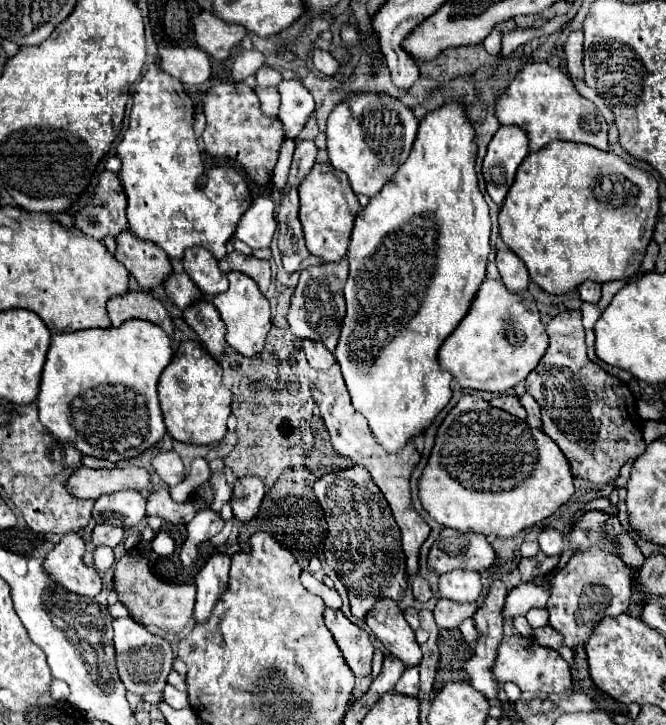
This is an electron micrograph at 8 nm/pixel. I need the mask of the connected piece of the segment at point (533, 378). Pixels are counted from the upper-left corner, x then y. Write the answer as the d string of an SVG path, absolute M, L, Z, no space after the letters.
M563 310L547 324L549 348L539 360L539 368L527 376L525 390L541 406L543 432L561 448L575 476L595 484L609 484L619 476L619 468L645 452L641 418L627 384L605 372L587 356L585 330L579 310Z

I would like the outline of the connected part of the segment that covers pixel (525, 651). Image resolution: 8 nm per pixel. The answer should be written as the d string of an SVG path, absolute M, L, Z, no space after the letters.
M511 636L507 642L499 646L493 674L497 682L515 682L521 690L527 692L555 692L555 694L573 692L571 668L561 658L561 654L553 648L539 646L535 640L523 640L523 636Z

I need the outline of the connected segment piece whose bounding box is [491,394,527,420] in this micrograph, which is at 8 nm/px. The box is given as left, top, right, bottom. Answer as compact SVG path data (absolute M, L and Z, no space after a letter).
M501 394L501 396L495 396L495 398L491 400L491 404L493 404L495 408L501 408L501 410L505 410L505 412L517 416L517 418L523 418L523 420L525 420L525 416L527 416L525 408L521 406L521 402L519 402L519 398L517 398L515 394Z

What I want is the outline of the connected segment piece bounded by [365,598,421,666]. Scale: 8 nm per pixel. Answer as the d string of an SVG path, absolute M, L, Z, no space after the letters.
M379 598L375 606L367 612L365 624L383 642L387 652L403 660L405 666L415 666L421 662L421 650L409 628L397 602L391 598Z

